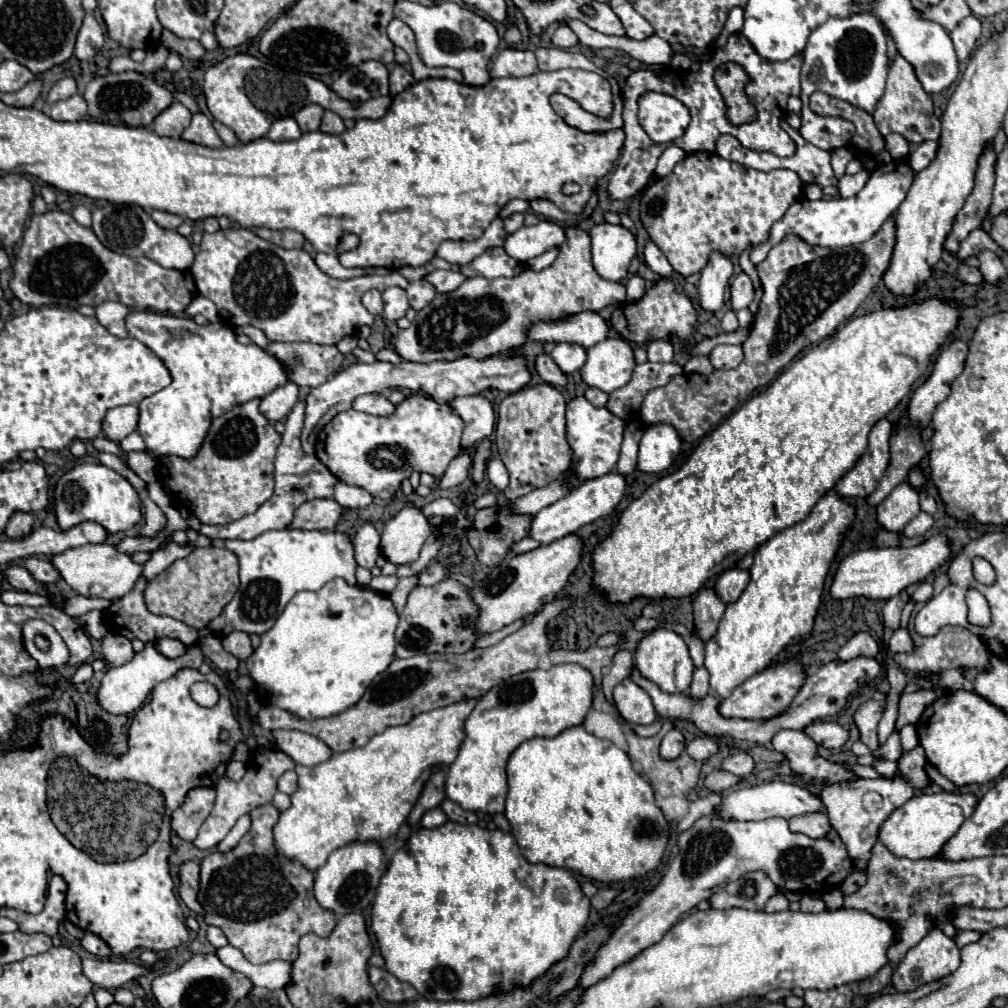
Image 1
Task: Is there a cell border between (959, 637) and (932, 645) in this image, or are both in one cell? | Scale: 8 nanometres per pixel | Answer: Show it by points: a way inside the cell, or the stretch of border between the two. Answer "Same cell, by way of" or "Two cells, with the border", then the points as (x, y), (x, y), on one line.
Same cell, by way of (938, 639)

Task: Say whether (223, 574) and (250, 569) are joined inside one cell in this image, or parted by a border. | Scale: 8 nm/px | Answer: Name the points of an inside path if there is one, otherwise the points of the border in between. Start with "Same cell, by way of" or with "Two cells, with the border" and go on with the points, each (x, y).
Two cells, with the border (207, 631), (209, 622), (221, 615), (223, 608), (231, 602), (240, 586), (240, 568), (237, 555), (224, 547)

